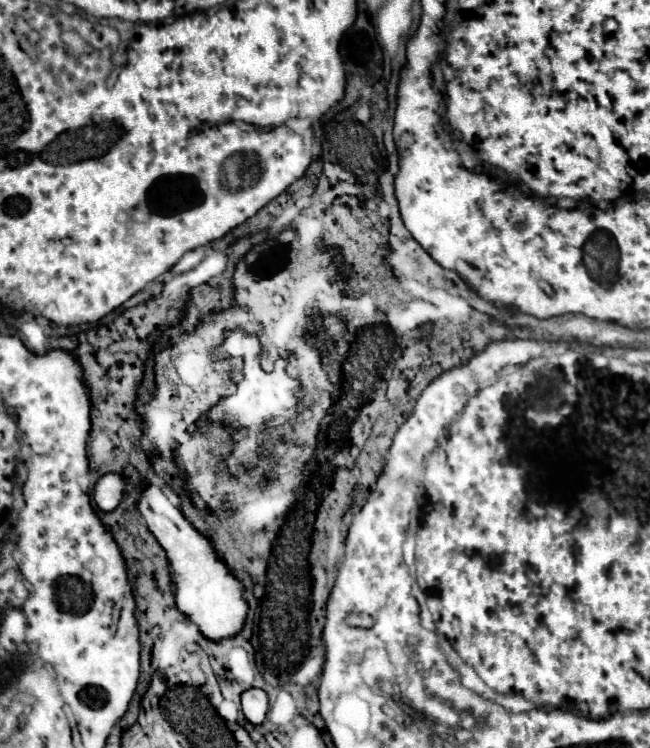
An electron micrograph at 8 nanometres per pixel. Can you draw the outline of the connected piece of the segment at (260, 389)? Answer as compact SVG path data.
M230 332L222 344L222 350L228 354L228 356L240 356L244 360L244 380L240 382L238 390L234 396L222 400L212 412L210 412L210 418L218 418L218 420L226 420L232 428L238 430L236 434L236 444L234 444L234 450L228 458L228 466L230 466L230 472L238 472L244 464L252 464L258 456L258 426L262 426L264 420L268 420L270 426L276 428L276 434L282 434L286 430L286 424L296 414L296 408L298 400L294 398L294 390L298 386L296 380L288 378L286 372L284 372L284 362L278 360L274 370L268 374L260 368L258 364L258 350L260 350L260 342L256 336L246 336L242 332Z

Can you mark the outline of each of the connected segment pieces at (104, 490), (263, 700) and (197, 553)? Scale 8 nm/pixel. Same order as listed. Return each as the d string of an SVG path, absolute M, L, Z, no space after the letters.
M106 474L94 488L94 502L100 510L114 510L126 496L126 478L122 474Z
M250 688L242 694L242 712L248 722L262 724L268 712L268 696L260 688Z
M150 484L144 490L138 502L138 512L144 516L150 532L166 552L176 608L190 622L194 622L200 628L202 636L210 642L222 642L238 636L248 616L244 584L218 556L214 544L206 536L202 536L176 506L170 504L162 488L156 484Z

